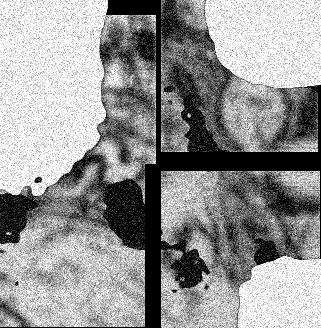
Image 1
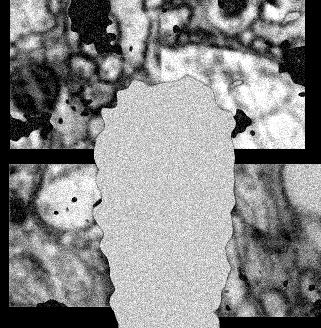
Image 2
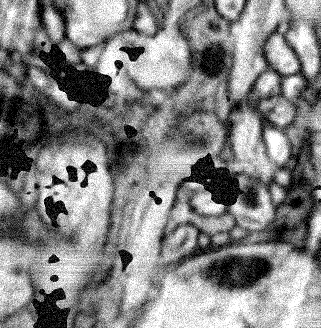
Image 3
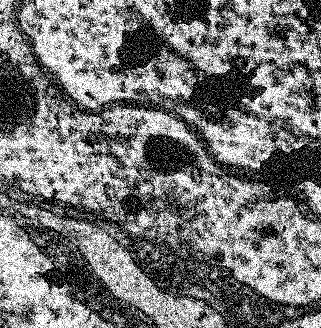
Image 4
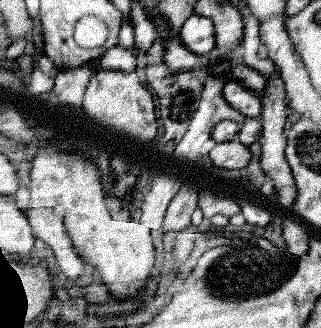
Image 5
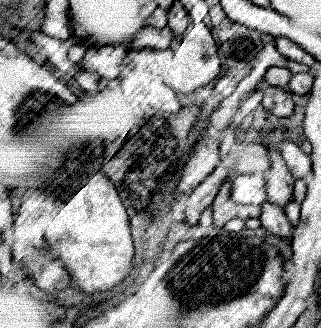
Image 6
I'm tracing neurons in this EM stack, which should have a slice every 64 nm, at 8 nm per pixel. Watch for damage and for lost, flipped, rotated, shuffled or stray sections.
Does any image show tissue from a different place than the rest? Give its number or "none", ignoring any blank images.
4

